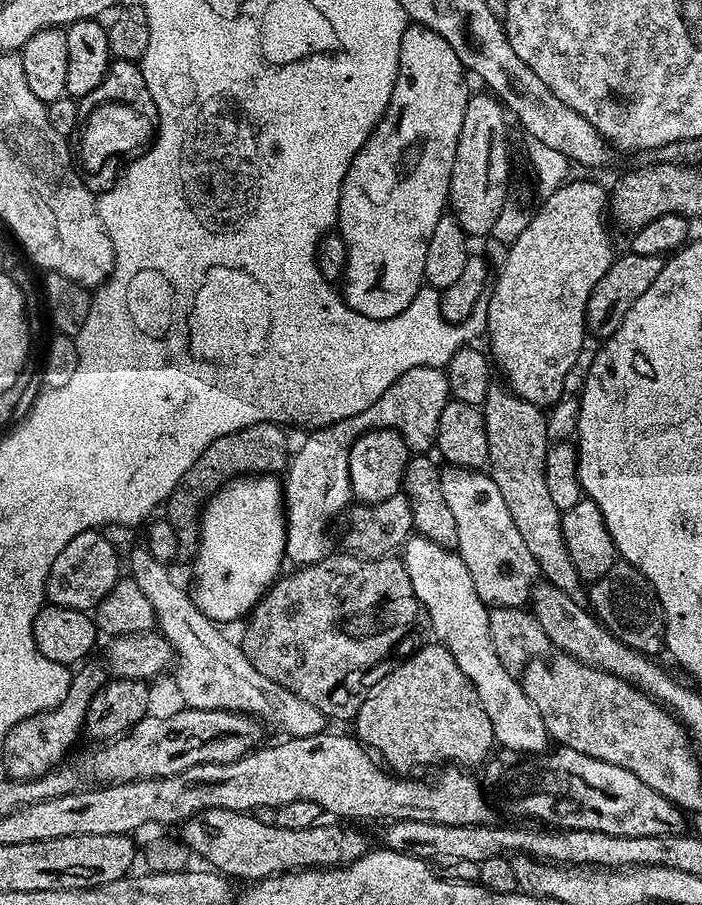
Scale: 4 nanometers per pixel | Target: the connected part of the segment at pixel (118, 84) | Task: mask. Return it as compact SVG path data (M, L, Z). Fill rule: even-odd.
M113 59L108 65L106 78L98 82L98 86L90 94L79 97L77 118L82 124L84 134L78 148L78 171L84 177L84 184L99 194L116 183L121 172L132 161L137 160L143 152L147 152L154 140L154 129L158 124L158 110L154 106L154 98L150 98L150 90L146 86L146 78L142 74L139 63L134 60Z

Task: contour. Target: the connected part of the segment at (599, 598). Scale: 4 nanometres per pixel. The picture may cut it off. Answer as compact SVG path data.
M617 559L616 564L610 566L610 570L606 570L606 574L602 574L602 578L591 581L588 588L588 604L596 619L608 629L608 632L614 634L614 638L618 638L634 651L651 658L659 657L659 652L663 653L665 651L662 602L658 598L654 586L650 586L647 578L634 566L630 566L624 560Z

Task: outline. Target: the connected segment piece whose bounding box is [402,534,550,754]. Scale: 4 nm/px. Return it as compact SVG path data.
M412 534L403 544L402 559L406 574L410 574L414 594L428 611L430 632L446 650L450 650L450 654L454 654L458 670L462 670L462 674L470 678L474 690L478 690L482 710L486 710L486 718L490 718L494 730L495 743L510 752L543 753L550 744L546 722L542 722L538 706L526 698L523 683L502 666L494 651L494 642L490 642L489 605L478 598L474 578L470 578L470 570L466 570L460 553L435 544L428 536Z

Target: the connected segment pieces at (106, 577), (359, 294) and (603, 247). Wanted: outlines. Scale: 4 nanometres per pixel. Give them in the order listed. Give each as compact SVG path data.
M100 530L78 534L69 542L66 550L62 550L58 558L54 558L54 566L44 587L47 603L88 612L101 604L110 590L114 590L114 586L122 578L122 556L120 560L115 546L104 535Z
M412 24L402 34L402 46L400 47L400 65L398 66L398 78L394 82L394 94L390 94L388 109L384 111L384 116L378 122L378 126L372 131L372 136L365 144L358 155L352 159L350 170L346 174L344 184L340 188L340 214L338 217L338 231L340 237L346 242L348 251L348 261L344 267L342 277L342 295L348 307L358 310L366 318L375 320L385 320L394 318L414 302L420 288L425 287L426 281L424 271L426 270L426 246L430 246L430 234L434 234L434 226L438 226L438 218L446 214L449 207L448 191L450 190L450 174L454 170L454 154L458 150L458 134L462 134L462 114L466 114L470 89L464 85L466 69L462 62L458 62L458 54L454 54L450 42L442 38L442 34L434 34L434 30L424 28L421 24Z
M572 178L560 185L560 187L554 189L552 193L545 195L540 201L542 201L540 204L540 209L537 210L536 214L533 213L529 217L528 225L526 225L525 229L522 230L520 235L518 235L518 238L511 244L507 245L505 252L508 253L506 253L504 256L504 265L501 266L500 273L498 273L497 276L495 273L494 283L491 285L490 295L487 297L486 300L486 311L488 314L488 331L486 333L486 340L489 340L489 342L492 343L493 353L491 352L491 355L494 357L494 360L494 355L496 355L496 360L498 363L500 363L501 370L504 371L505 377L503 376L503 379L506 381L508 387L511 388L512 392L514 394L518 394L522 398L526 398L526 402L534 402L540 408L548 410L552 407L552 405L560 401L561 396L565 395L566 388L564 388L564 383L567 382L568 375L571 374L572 367L575 366L576 359L579 358L580 351L582 351L584 348L584 336L586 337L586 329L584 327L584 319L586 318L586 304L590 302L590 294L594 290L594 286L598 286L598 278L602 278L602 274L606 274L606 270L610 270L610 266L612 265L614 259L614 251L612 252L612 236L610 233L608 233L608 224L610 225L610 220L609 217L606 215L610 208L610 196L609 193L606 191L606 188L603 188L602 185L595 184L595 182L592 180L574 180L574 178Z

